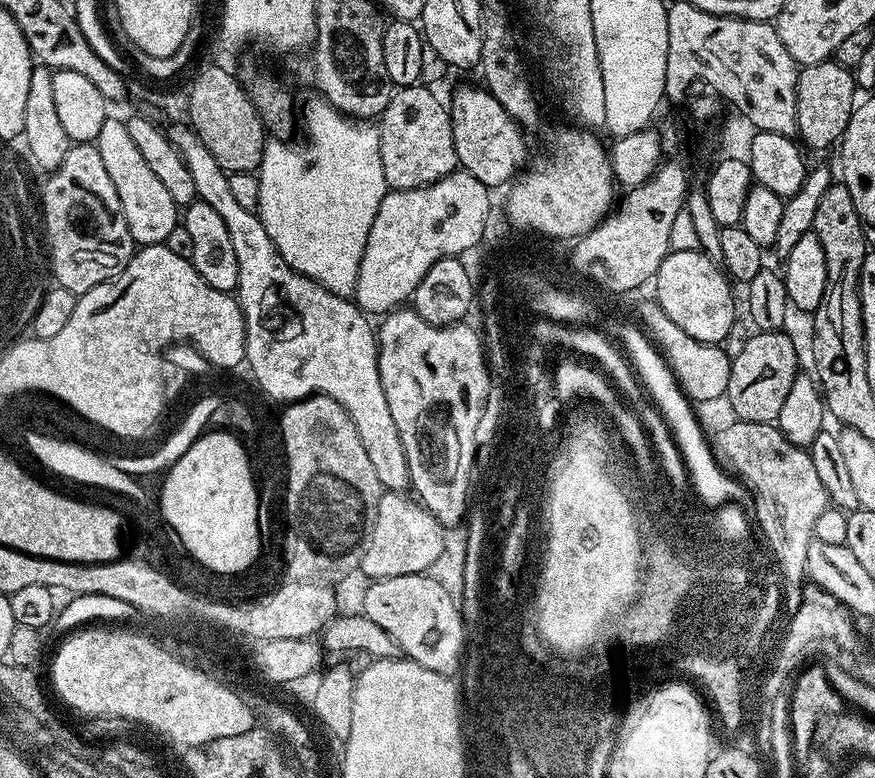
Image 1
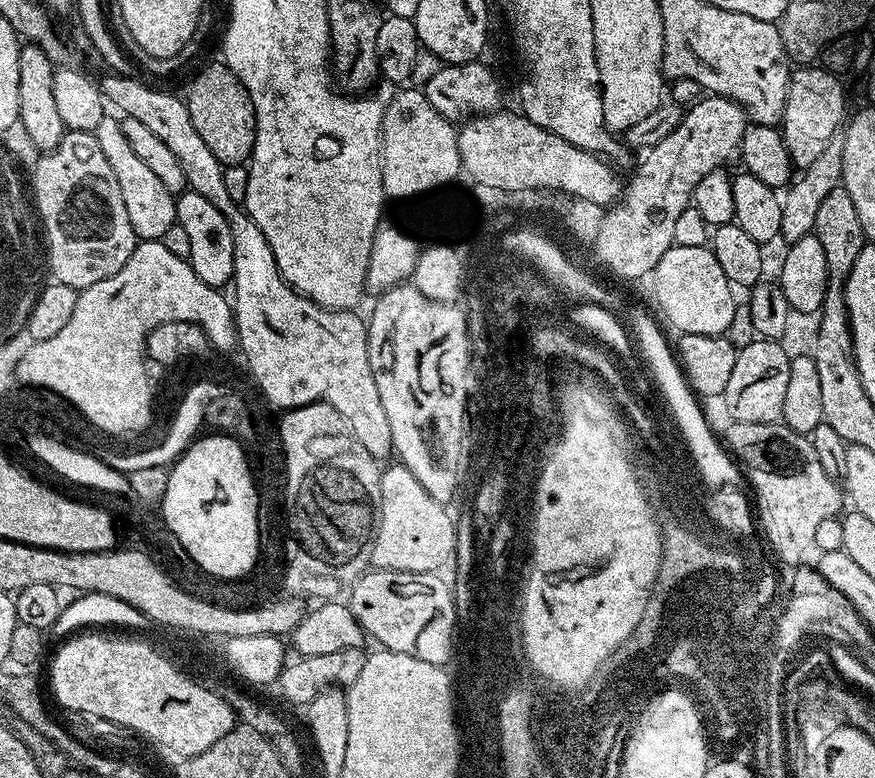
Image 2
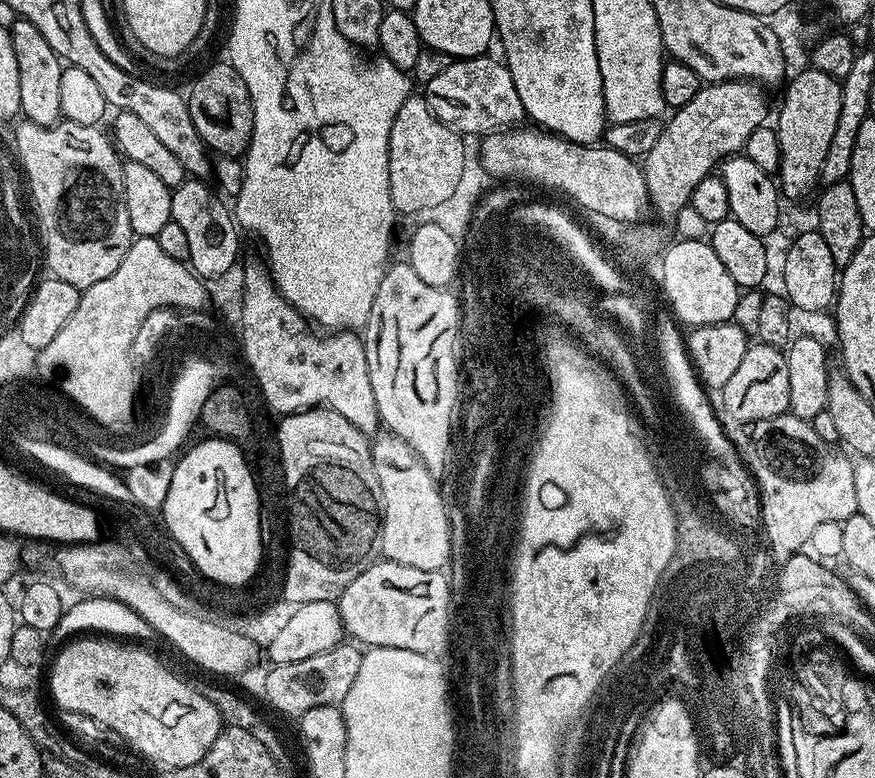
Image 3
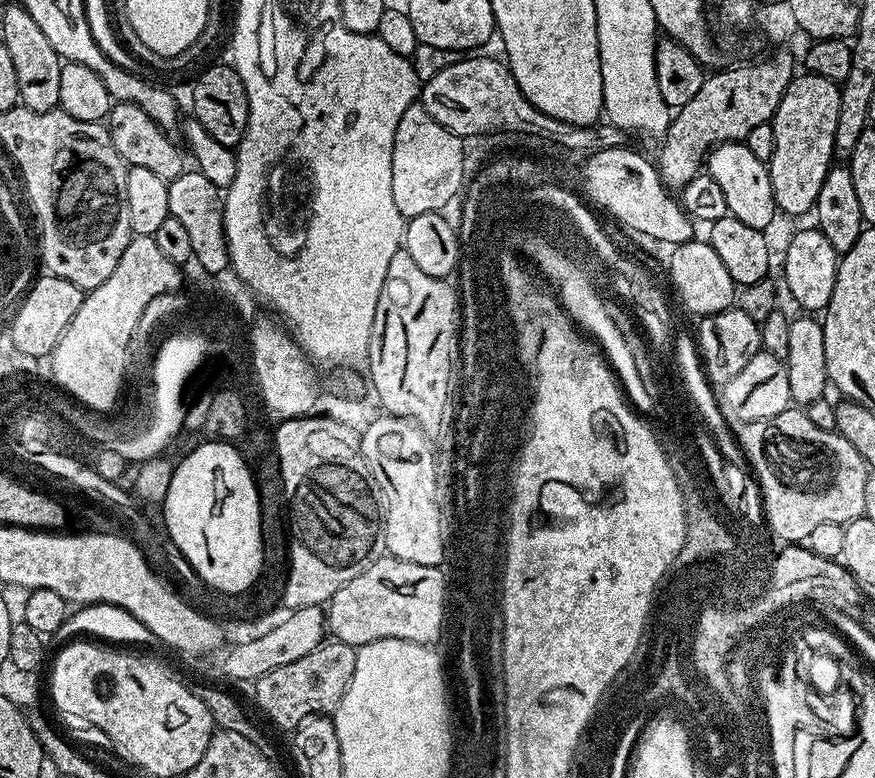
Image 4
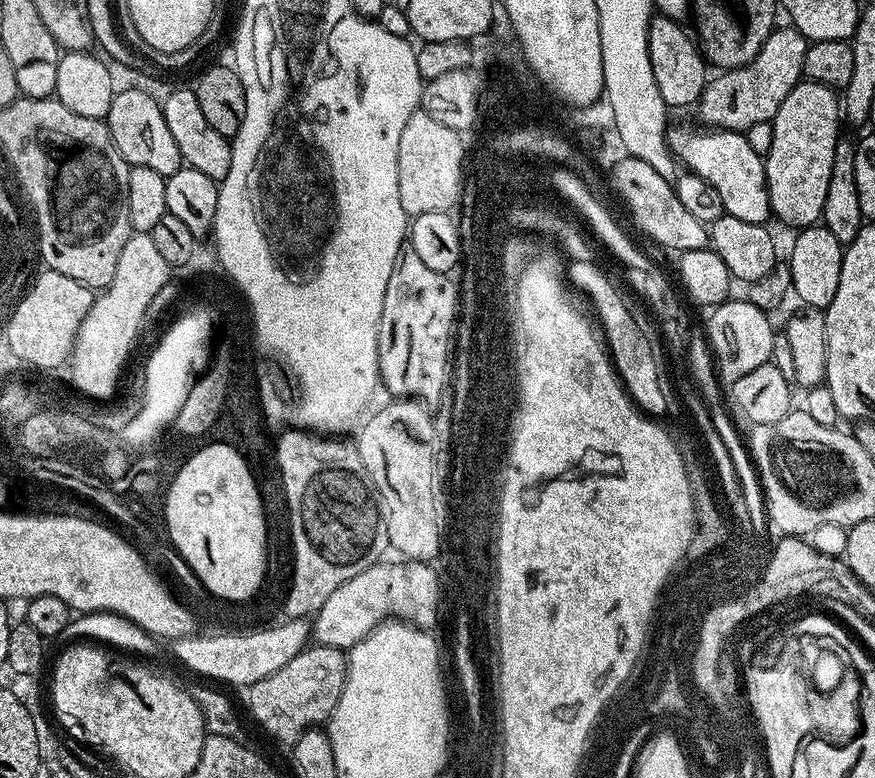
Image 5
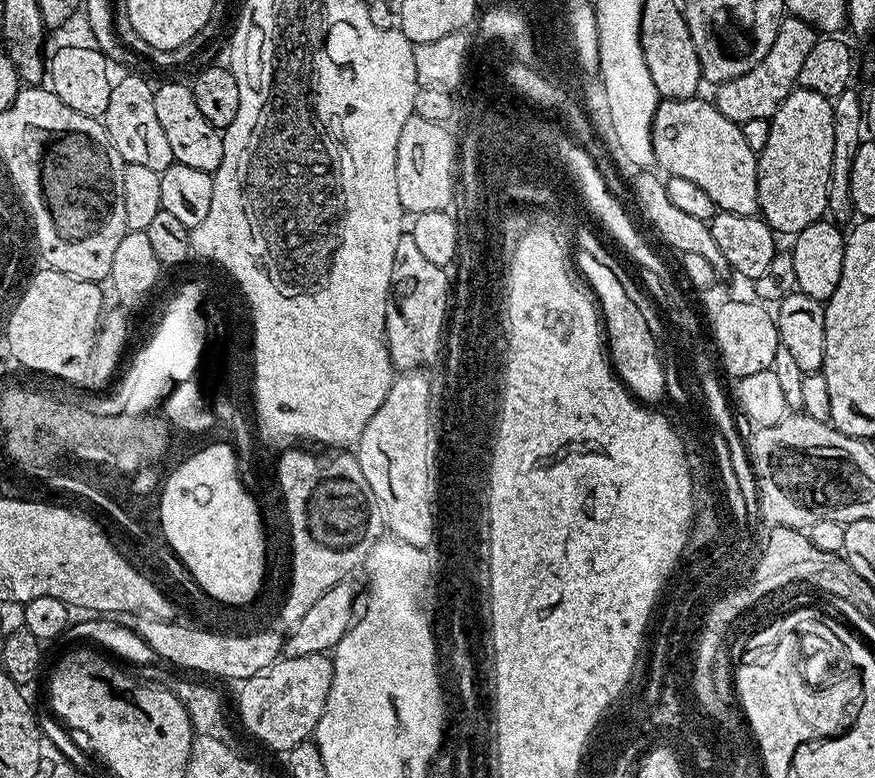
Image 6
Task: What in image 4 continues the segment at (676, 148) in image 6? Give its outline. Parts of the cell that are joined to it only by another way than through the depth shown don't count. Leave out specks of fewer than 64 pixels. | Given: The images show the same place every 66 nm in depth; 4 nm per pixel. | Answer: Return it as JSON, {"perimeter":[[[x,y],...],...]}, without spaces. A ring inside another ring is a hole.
{"perimeter":[[[729,142],[713,148],[706,157],[706,172],[714,178],[714,182],[718,182],[726,198],[728,215],[738,218],[738,222],[746,222],[746,226],[758,229],[769,225],[770,218],[778,209],[774,202],[774,190],[770,186],[768,165],[750,154],[747,143]]]}

